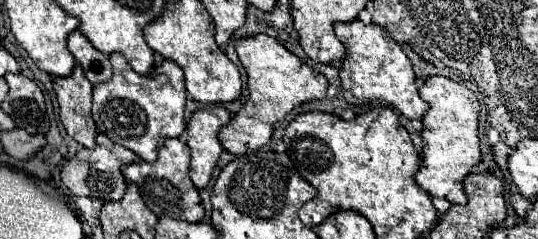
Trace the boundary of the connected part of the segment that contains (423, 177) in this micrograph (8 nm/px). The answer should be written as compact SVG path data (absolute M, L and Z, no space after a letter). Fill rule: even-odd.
M429 76L419 88L419 96L429 104L429 110L421 120L423 148L421 166L415 172L415 182L431 196L441 196L451 204L465 204L467 196L463 192L463 178L475 164L481 162L477 136L479 102L467 86L457 84L445 76Z

